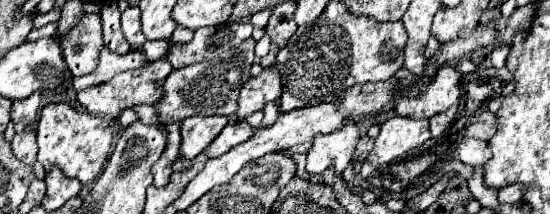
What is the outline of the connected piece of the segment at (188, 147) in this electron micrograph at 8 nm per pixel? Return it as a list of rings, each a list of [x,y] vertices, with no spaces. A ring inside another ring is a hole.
[[[194,116],[182,120],[182,158],[196,158],[222,130],[230,119],[228,116]]]

